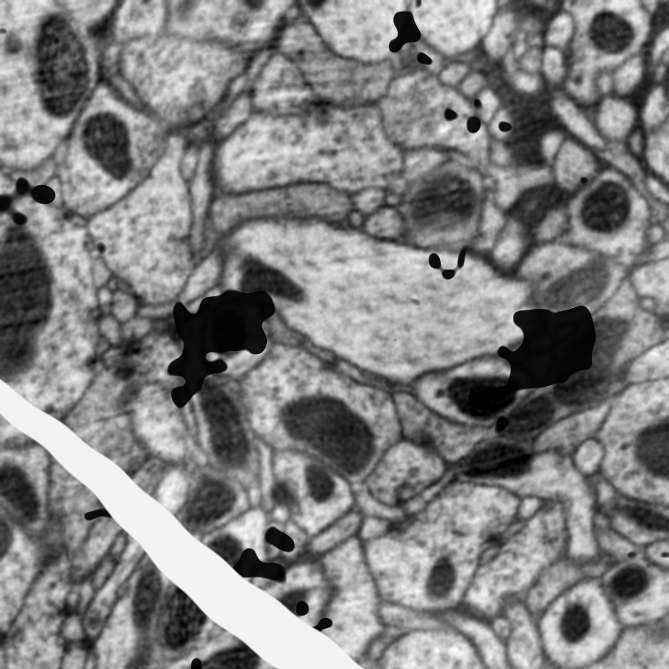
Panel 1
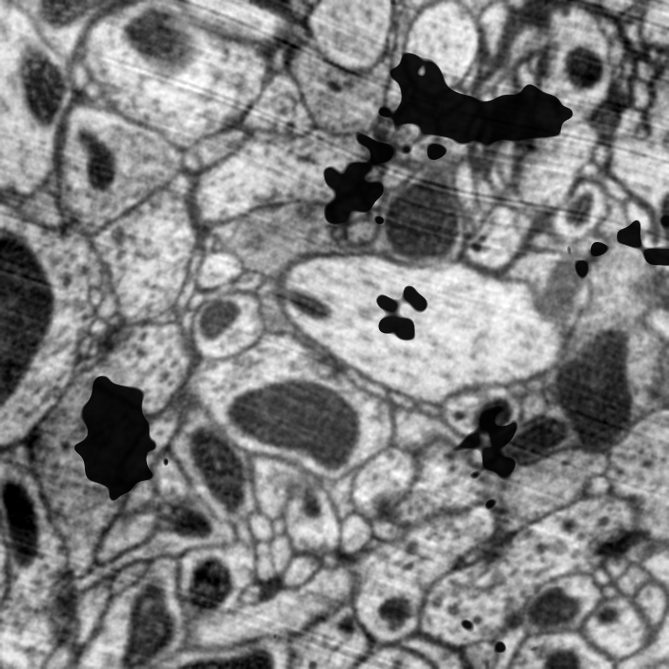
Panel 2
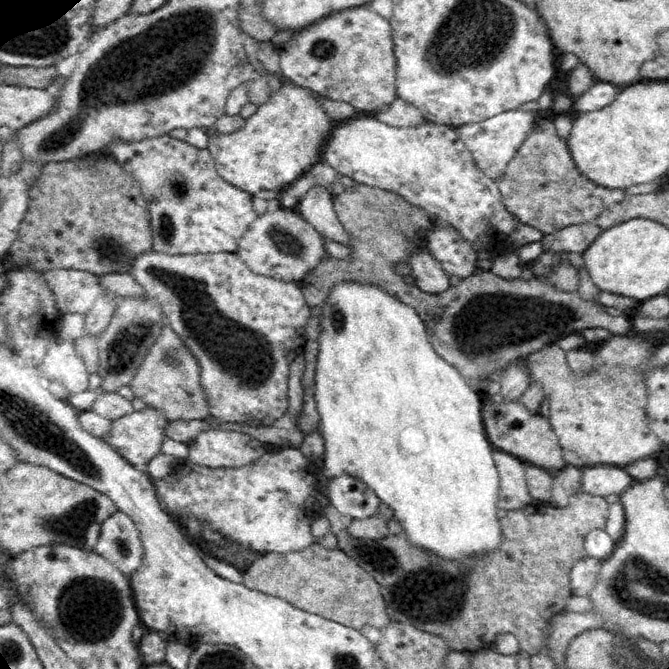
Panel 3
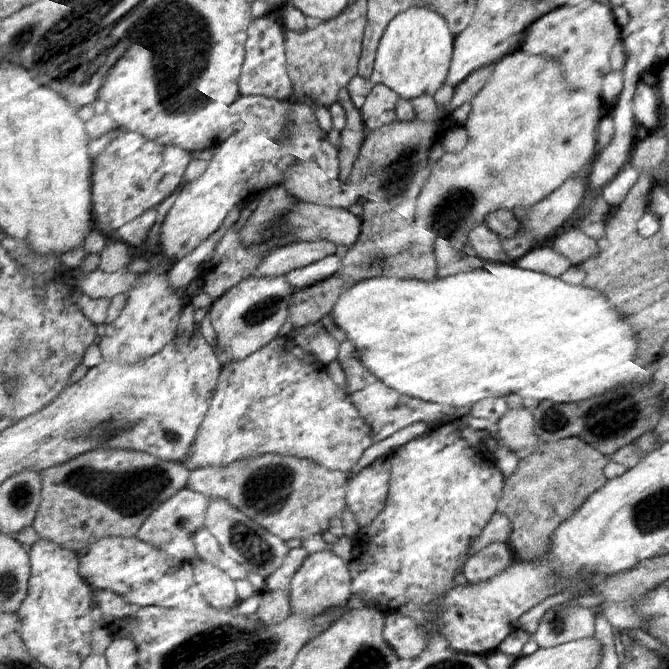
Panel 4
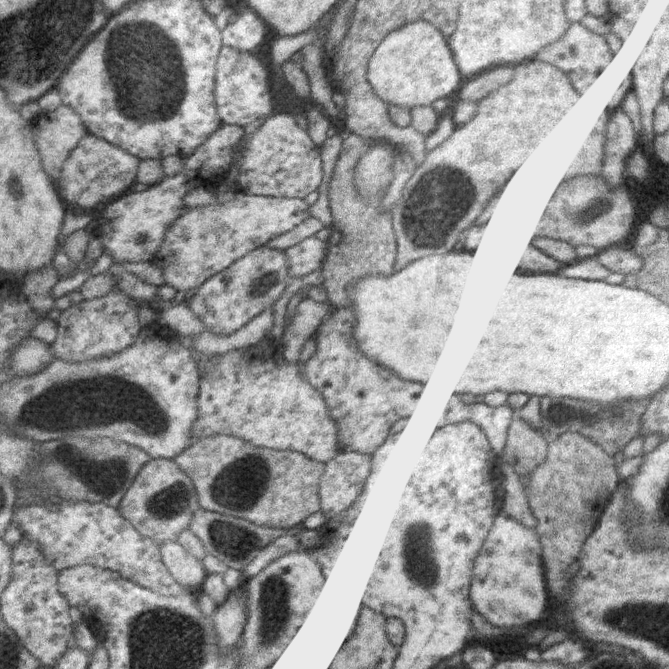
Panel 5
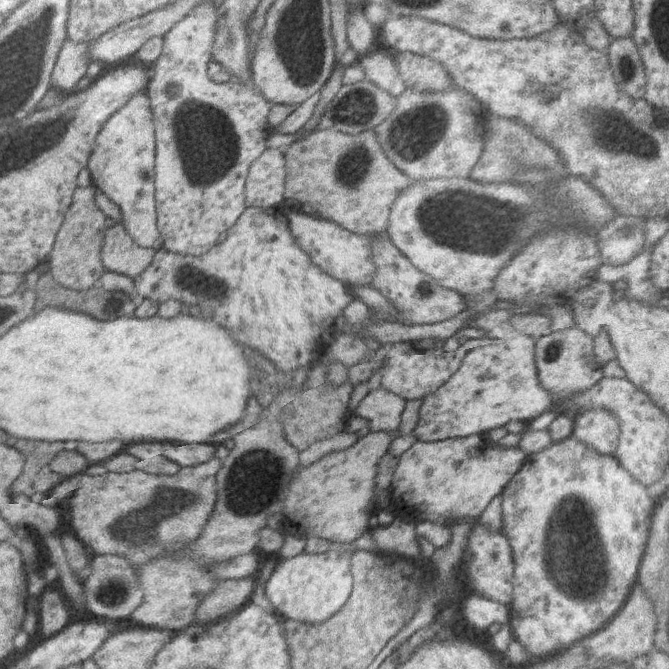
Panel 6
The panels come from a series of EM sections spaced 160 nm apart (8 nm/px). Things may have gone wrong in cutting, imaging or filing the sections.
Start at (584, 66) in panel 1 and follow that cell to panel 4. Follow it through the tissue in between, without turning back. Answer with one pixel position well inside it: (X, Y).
(583, 36)

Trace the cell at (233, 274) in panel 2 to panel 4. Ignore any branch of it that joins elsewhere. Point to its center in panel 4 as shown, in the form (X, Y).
(281, 262)

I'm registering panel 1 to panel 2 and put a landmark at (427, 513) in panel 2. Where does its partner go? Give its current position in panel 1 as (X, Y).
(440, 502)

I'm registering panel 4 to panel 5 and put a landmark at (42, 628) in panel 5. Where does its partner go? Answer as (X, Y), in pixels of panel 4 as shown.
(59, 651)

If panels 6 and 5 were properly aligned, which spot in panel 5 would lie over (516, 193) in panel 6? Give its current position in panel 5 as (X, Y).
(99, 433)

